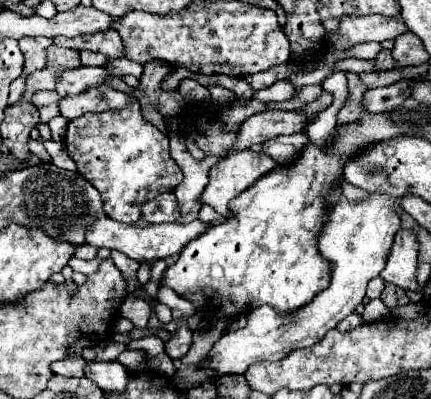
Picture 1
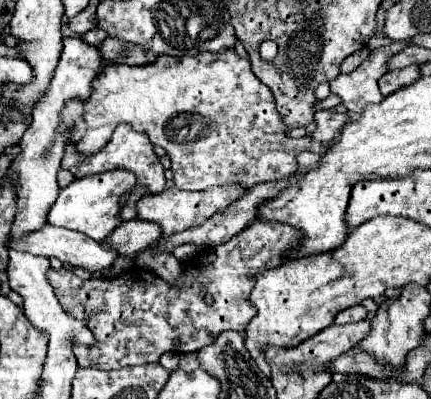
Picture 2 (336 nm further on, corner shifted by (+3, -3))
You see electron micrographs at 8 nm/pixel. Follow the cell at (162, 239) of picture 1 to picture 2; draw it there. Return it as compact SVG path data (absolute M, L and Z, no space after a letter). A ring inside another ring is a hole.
M47 224L41 230L27 234L27 238L23 238L21 242L9 242L9 246L17 248L17 250L27 250L31 254L47 256L47 258L55 256L63 264L73 264L77 268L87 270L89 274L99 274L101 270L109 268L111 262L115 262L115 258L117 258L117 248L113 248L113 246L105 248L101 242L95 242L95 240L87 238L81 232L73 232L73 230L67 230L67 228L57 228L57 226L47 226Z

